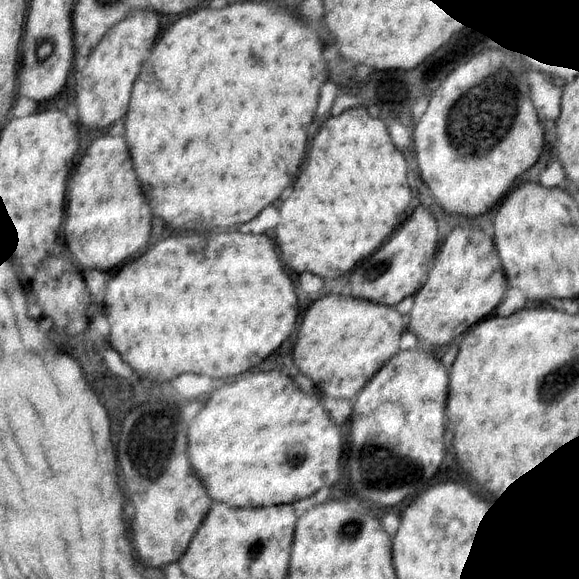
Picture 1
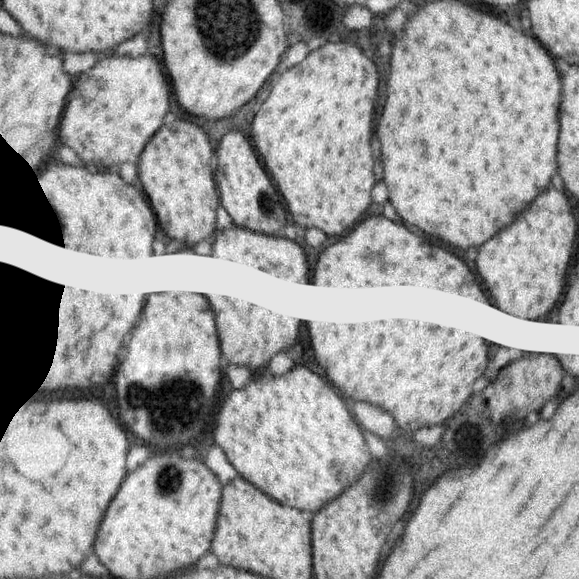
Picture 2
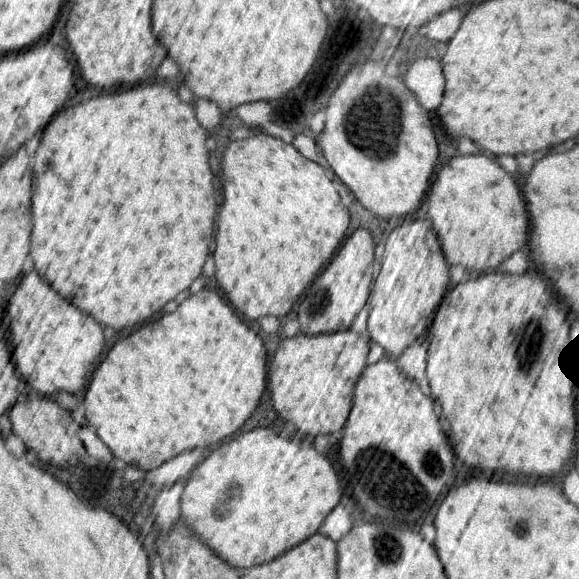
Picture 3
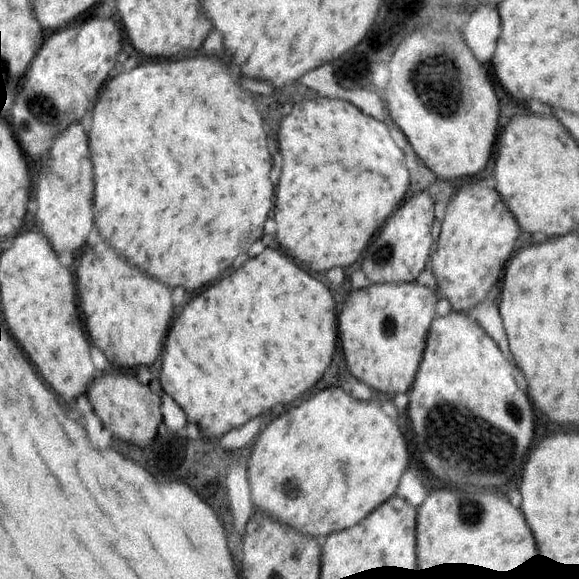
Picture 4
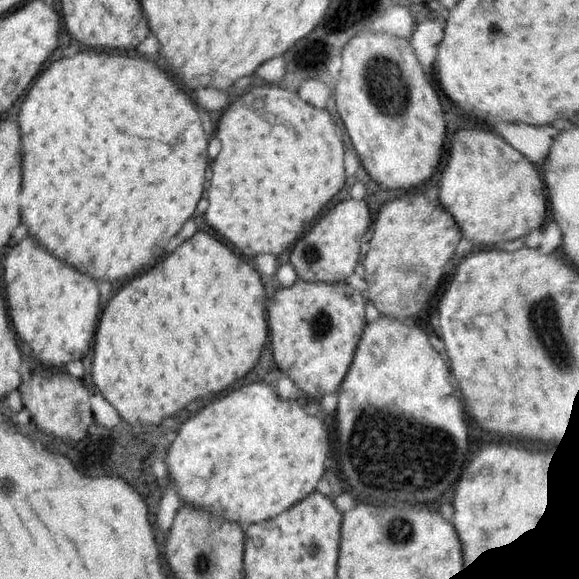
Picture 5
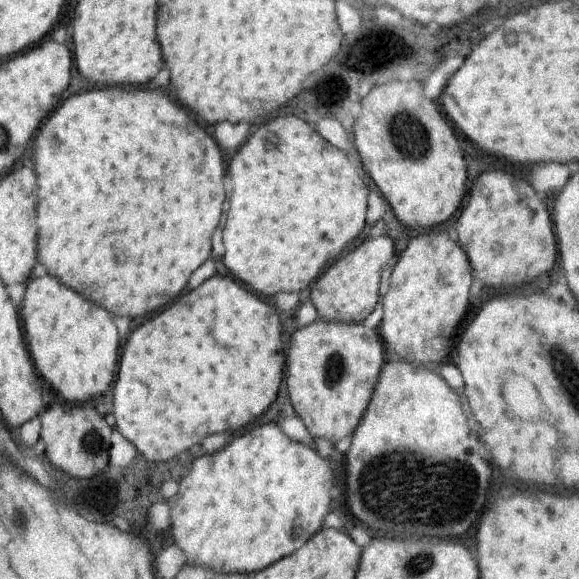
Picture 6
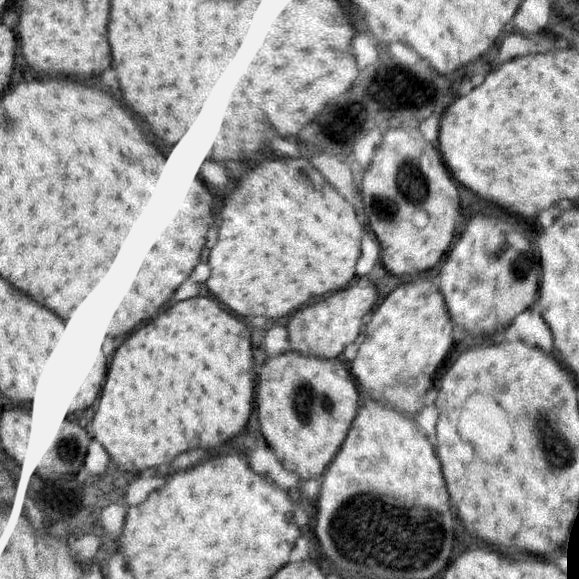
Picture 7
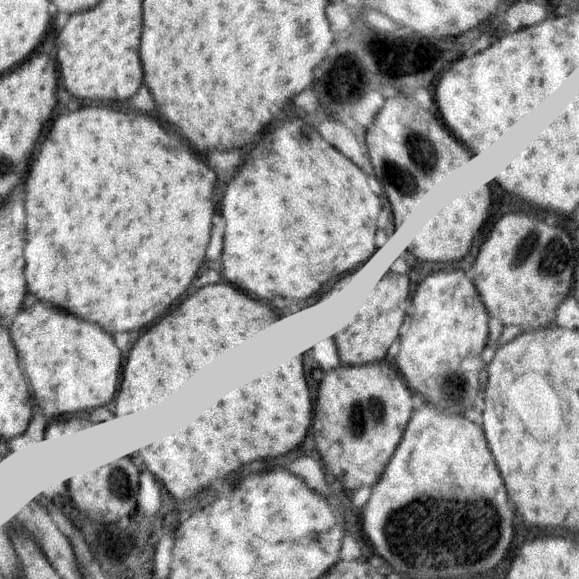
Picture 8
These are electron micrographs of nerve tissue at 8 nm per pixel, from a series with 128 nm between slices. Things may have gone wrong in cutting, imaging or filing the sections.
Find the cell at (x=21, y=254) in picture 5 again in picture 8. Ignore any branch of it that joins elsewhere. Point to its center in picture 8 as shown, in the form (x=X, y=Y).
(x=74, y=366)

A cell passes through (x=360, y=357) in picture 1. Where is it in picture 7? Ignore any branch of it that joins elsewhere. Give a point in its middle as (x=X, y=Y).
(x=306, y=401)

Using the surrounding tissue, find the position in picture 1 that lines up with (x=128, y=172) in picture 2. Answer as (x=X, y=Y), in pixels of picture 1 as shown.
(x=500, y=310)

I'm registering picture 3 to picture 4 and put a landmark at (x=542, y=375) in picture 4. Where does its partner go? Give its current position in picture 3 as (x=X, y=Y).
(x=461, y=433)

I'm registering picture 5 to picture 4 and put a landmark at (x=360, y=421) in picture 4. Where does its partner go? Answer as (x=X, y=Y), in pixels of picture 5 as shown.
(x=294, y=407)

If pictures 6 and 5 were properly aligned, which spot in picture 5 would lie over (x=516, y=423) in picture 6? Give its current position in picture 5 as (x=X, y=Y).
(x=496, y=392)

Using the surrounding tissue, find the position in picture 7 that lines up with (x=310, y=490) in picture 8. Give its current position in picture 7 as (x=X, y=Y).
(x=258, y=495)

